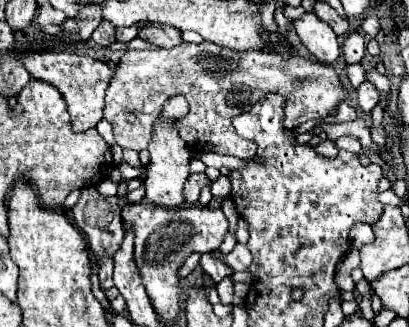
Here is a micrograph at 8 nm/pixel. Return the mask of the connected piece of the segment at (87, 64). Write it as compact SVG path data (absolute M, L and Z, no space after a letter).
M24 50L18 52L18 60L24 64L28 74L34 80L42 80L52 84L62 98L66 100L68 112L70 112L70 122L74 132L84 132L94 128L102 120L102 110L104 110L104 92L110 82L110 66L106 62L88 58L88 56L78 56L78 54L68 54L68 52L34 52L34 50Z

